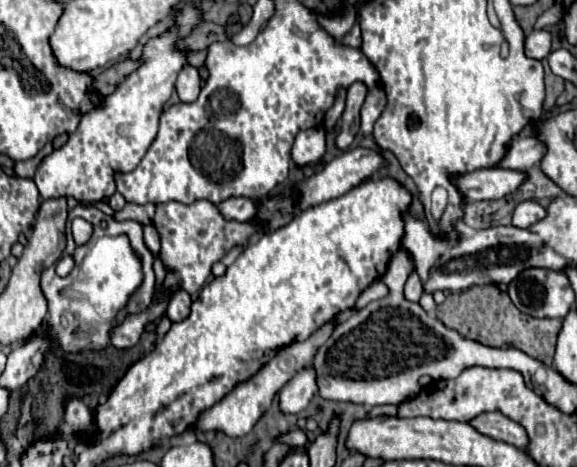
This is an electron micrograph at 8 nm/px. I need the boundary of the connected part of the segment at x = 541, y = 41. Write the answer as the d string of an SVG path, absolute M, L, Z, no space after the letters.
M535 29L525 41L525 55L531 59L543 59L551 51L553 35L547 29Z

